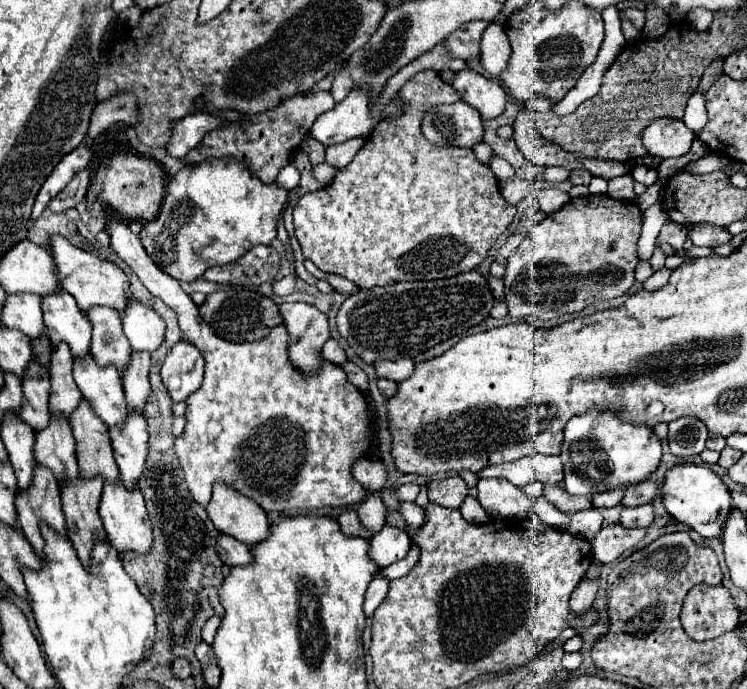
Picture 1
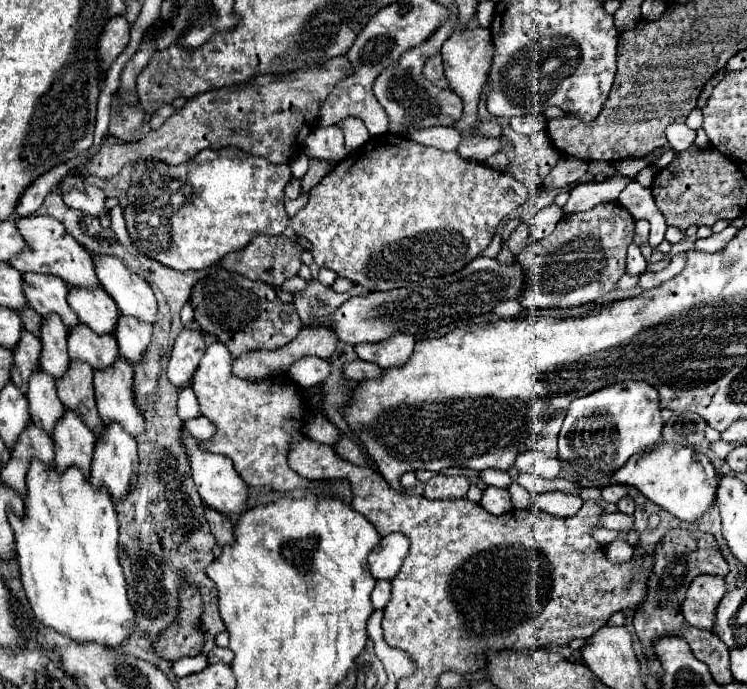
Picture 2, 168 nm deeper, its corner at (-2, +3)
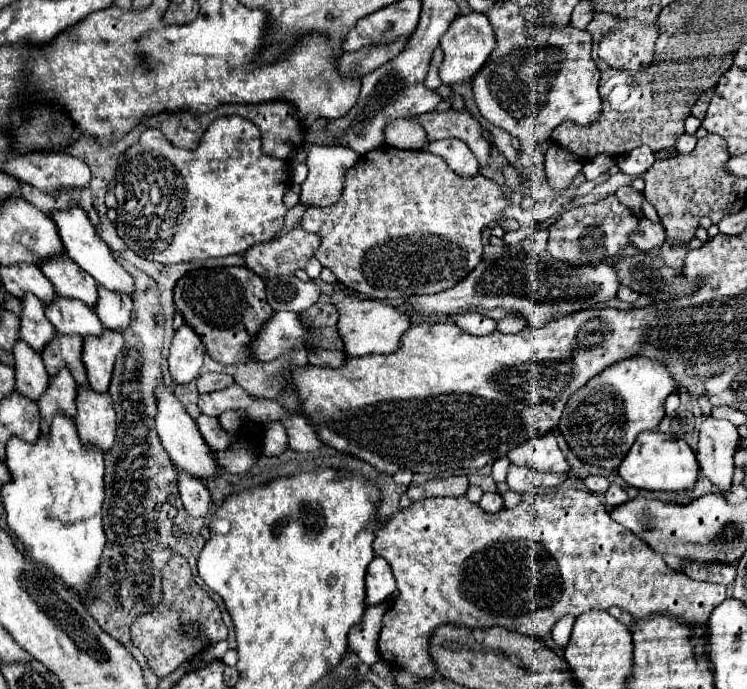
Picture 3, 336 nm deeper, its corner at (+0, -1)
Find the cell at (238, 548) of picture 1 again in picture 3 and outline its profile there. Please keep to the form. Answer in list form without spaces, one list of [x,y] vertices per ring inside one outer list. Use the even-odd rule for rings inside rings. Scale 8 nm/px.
[[[178,471],[178,481],[180,481],[180,497],[184,503],[184,509],[192,517],[208,515],[212,509],[212,499],[208,489],[204,485],[198,485],[198,479],[190,477],[184,471]]]

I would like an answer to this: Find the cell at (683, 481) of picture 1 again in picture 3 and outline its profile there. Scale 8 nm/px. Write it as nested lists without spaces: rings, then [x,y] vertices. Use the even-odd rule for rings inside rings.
[[[644,433],[638,435],[632,451],[624,457],[624,463],[618,467],[620,477],[626,485],[644,489],[644,491],[670,491],[670,493],[684,493],[692,491],[698,483],[700,465],[694,451],[688,447],[686,441],[680,439],[662,439],[662,433]]]

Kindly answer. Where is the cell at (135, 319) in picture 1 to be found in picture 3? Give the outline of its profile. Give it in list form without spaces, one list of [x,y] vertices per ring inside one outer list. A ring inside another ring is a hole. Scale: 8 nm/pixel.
[[[72,205],[68,209],[62,209],[62,211],[54,211],[52,213],[52,219],[58,227],[58,233],[60,233],[60,239],[66,247],[66,253],[70,259],[74,259],[86,273],[90,273],[98,285],[106,287],[108,291],[114,291],[114,293],[122,293],[122,295],[128,295],[132,297],[134,295],[134,279],[128,271],[124,271],[122,265],[116,263],[116,259],[112,257],[112,251],[110,247],[102,241],[102,237],[96,233],[96,229],[92,227],[92,223],[88,221],[86,213],[78,207],[78,205]]]

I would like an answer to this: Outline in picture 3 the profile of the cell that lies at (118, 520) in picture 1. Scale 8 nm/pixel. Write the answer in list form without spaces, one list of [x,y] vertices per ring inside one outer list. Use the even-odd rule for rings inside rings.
[[[90,385],[78,387],[76,427],[84,445],[92,445],[104,455],[116,441],[116,411],[110,395],[98,395]]]

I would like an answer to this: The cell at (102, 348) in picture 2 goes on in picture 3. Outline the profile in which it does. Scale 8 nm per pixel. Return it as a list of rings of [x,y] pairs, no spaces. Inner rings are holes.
[[[58,297],[50,305],[46,305],[46,315],[60,335],[78,335],[86,339],[100,337],[104,333],[104,327],[96,313],[76,299]]]

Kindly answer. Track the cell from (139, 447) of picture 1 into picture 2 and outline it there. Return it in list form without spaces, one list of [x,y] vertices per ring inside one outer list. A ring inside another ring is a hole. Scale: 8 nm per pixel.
[[[118,355],[112,367],[94,371],[98,413],[104,423],[118,421],[130,435],[144,431],[144,419],[132,395],[132,365]]]

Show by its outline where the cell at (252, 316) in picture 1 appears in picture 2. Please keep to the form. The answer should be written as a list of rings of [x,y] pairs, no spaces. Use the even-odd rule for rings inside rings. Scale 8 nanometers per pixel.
[[[214,267],[206,277],[196,281],[190,303],[200,329],[222,341],[234,357],[246,351],[284,347],[302,329],[296,307],[292,303],[282,303],[276,297],[274,287],[262,281],[252,281],[222,267]]]

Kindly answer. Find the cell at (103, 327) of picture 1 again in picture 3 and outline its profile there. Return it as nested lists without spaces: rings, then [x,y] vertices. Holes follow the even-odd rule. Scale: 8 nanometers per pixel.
[[[70,257],[48,259],[40,263],[42,273],[52,281],[56,293],[66,299],[78,299],[90,309],[98,303],[98,285],[92,275],[82,271]]]

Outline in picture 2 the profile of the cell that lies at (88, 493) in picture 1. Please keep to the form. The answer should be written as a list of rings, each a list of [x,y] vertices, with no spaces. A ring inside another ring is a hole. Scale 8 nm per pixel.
[[[66,409],[56,425],[58,427],[54,427],[52,437],[54,437],[54,453],[56,453],[54,461],[58,471],[76,465],[88,477],[96,437],[86,427],[80,413],[74,409]]]

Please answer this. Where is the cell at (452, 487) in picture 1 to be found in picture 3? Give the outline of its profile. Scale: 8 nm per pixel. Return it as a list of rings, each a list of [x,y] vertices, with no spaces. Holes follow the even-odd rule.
[[[446,477],[446,479],[430,479],[418,487],[408,487],[406,495],[412,501],[420,501],[426,497],[462,497],[468,491],[468,477]]]

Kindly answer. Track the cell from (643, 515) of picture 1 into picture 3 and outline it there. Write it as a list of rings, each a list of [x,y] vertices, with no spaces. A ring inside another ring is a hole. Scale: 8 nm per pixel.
[[[612,483],[610,489],[606,491],[604,499],[606,499],[608,507],[618,507],[618,505],[622,505],[622,503],[628,501],[628,495],[626,495],[626,491],[624,491],[620,485],[614,485],[614,483]]]

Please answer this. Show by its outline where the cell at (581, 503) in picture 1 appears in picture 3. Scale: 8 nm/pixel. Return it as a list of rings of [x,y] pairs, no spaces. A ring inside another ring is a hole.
[[[510,465],[508,469],[508,487],[516,493],[530,495],[532,491],[548,491],[562,485],[562,475],[544,475],[530,467],[518,467]]]

